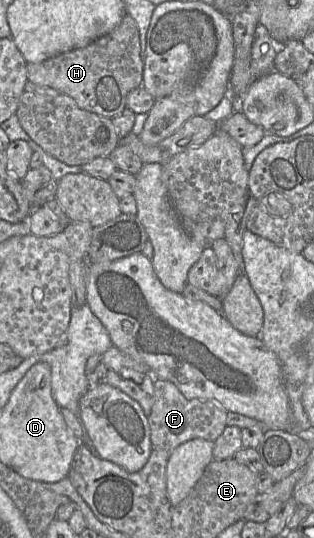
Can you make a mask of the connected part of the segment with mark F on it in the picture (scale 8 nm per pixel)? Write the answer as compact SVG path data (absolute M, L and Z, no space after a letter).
M155 379L154 404L147 418L152 447L170 454L179 445L192 439L214 442L226 427L226 416L227 411L218 404L200 399L187 399L172 382Z

